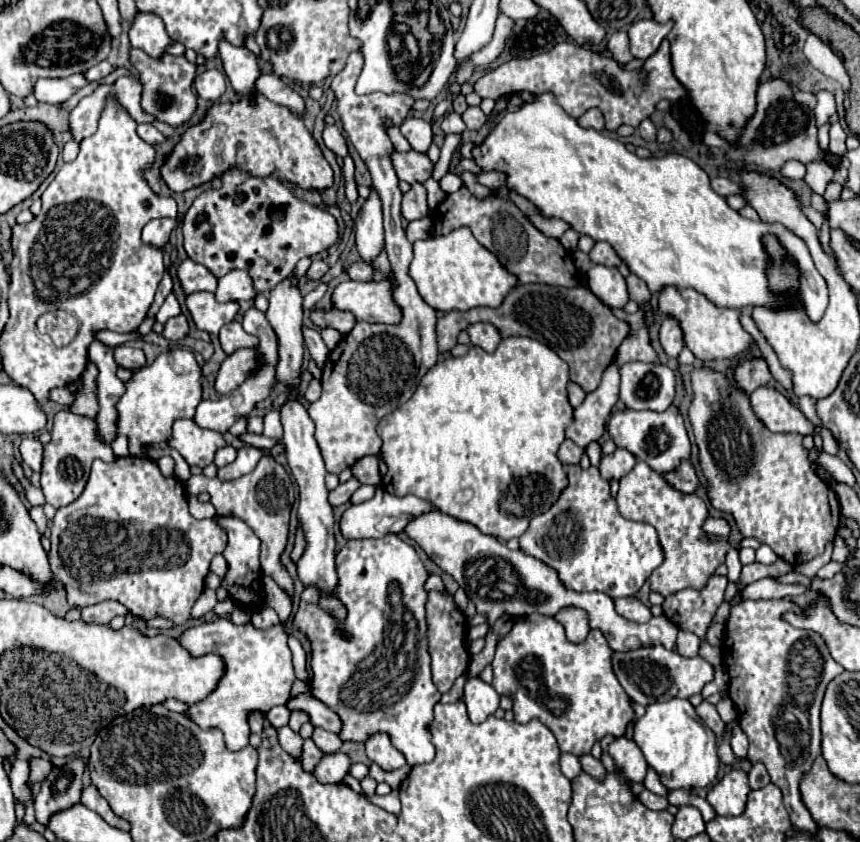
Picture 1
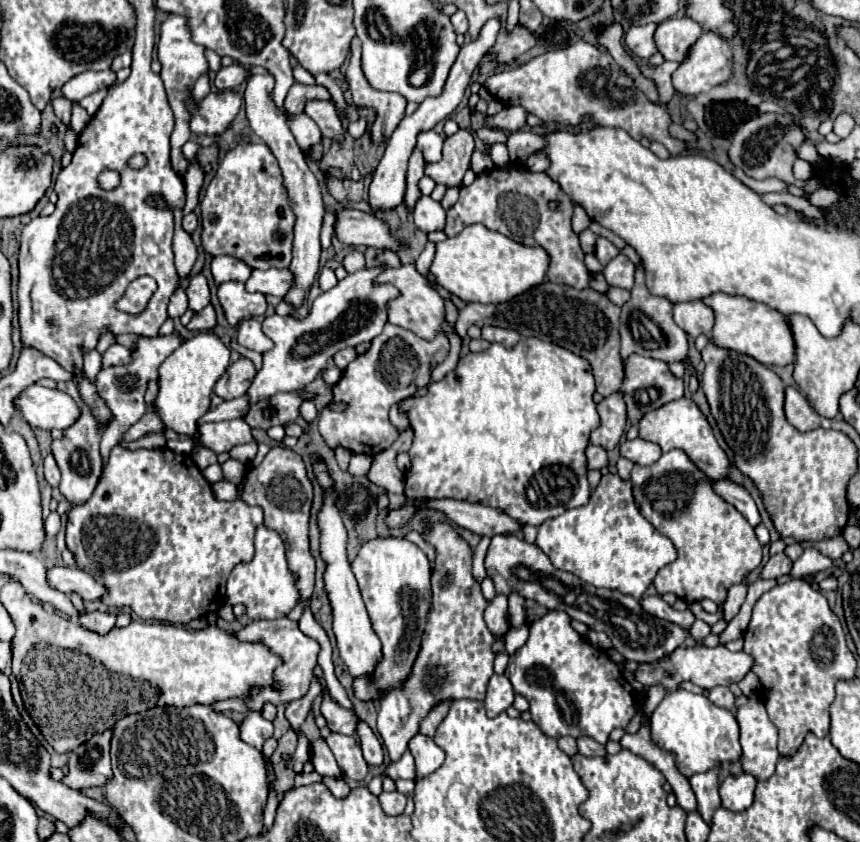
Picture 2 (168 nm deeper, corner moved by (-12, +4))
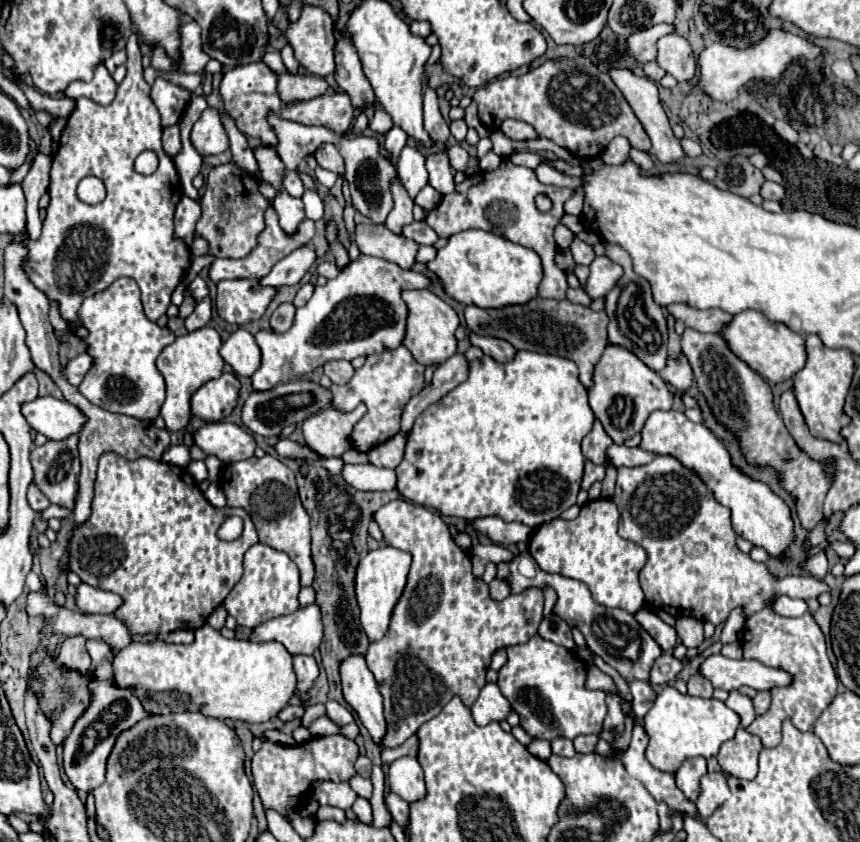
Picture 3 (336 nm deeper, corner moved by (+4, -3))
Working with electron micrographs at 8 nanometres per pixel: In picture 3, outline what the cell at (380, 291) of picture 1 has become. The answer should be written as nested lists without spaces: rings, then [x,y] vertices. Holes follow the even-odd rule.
[[[404,291],[404,301],[408,303],[408,323],[406,323],[406,335],[404,335],[404,347],[412,353],[412,357],[422,365],[432,363],[444,363],[448,357],[456,353],[456,337],[454,331],[460,323],[456,311],[438,295],[430,291]]]

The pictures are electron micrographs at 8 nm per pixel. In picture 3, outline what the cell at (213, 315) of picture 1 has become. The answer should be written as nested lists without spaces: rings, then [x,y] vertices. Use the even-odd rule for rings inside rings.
[[[232,279],[218,283],[216,309],[226,323],[246,325],[250,321],[258,321],[264,315],[276,289],[264,287],[260,291],[252,291],[252,285],[256,283],[256,279]]]

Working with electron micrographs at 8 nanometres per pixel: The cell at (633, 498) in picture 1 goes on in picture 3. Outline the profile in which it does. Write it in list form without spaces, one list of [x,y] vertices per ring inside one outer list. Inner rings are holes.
[[[656,455],[652,463],[642,467],[620,467],[612,499],[620,511],[620,537],[642,545],[648,553],[648,561],[640,571],[646,601],[676,619],[696,617],[718,625],[728,619],[736,605],[742,605],[744,615],[750,615],[778,595],[810,599],[828,591],[828,585],[814,577],[776,581],[764,563],[756,563],[748,553],[742,553],[736,545],[728,507],[714,499],[694,471],[670,455]],[[654,491],[658,491],[656,497]],[[688,539],[690,553],[686,553]]]

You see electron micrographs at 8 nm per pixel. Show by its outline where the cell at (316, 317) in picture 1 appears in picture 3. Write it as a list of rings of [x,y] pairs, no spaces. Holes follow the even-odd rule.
[[[360,255],[358,261],[348,263],[338,277],[330,279],[324,287],[316,287],[312,299],[296,309],[294,323],[288,331],[278,333],[278,331],[258,331],[256,333],[256,343],[262,351],[262,365],[260,369],[252,375],[252,387],[254,391],[270,391],[272,387],[278,387],[280,383],[296,381],[306,373],[312,373],[316,367],[324,365],[326,361],[332,359],[346,359],[352,361],[358,355],[374,355],[380,353],[384,347],[398,347],[404,339],[404,327],[406,327],[406,303],[400,297],[402,289],[424,289],[428,285],[428,277],[400,269],[394,263],[388,263],[378,257],[366,257]]]

